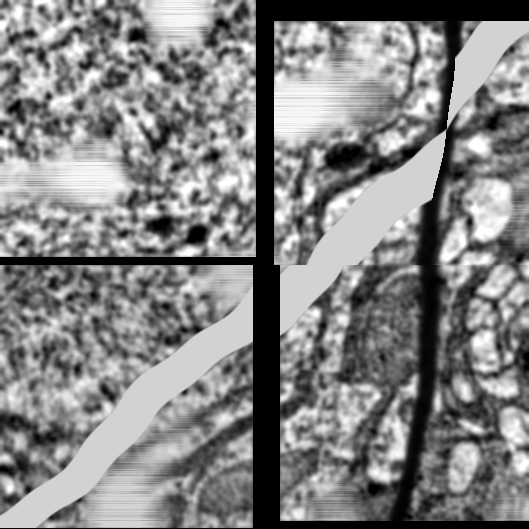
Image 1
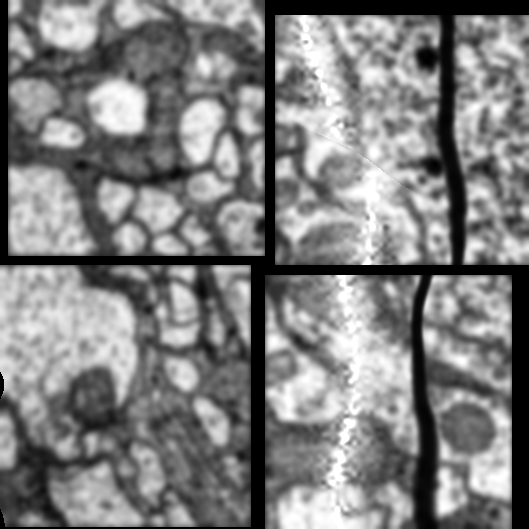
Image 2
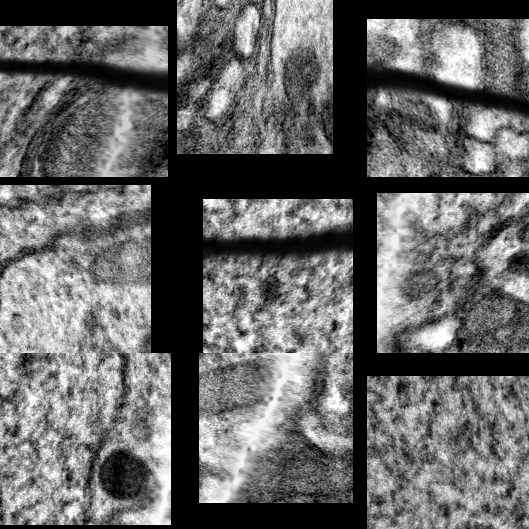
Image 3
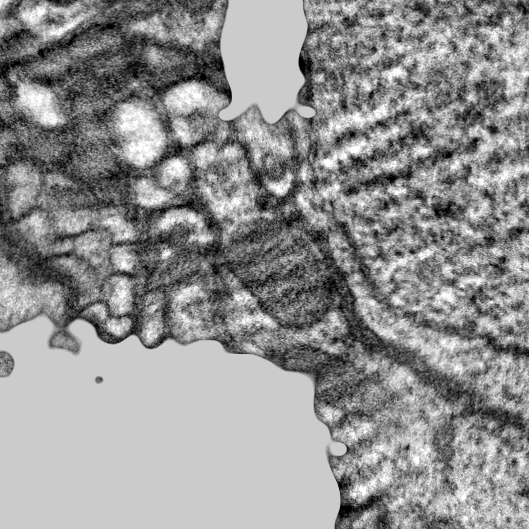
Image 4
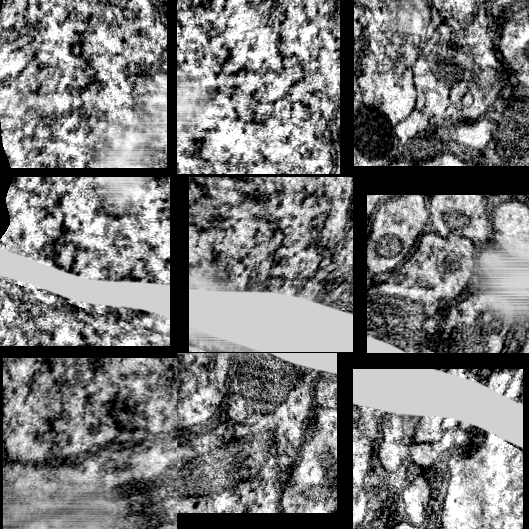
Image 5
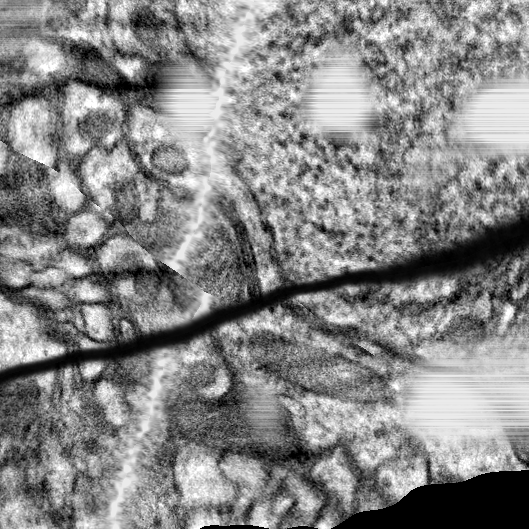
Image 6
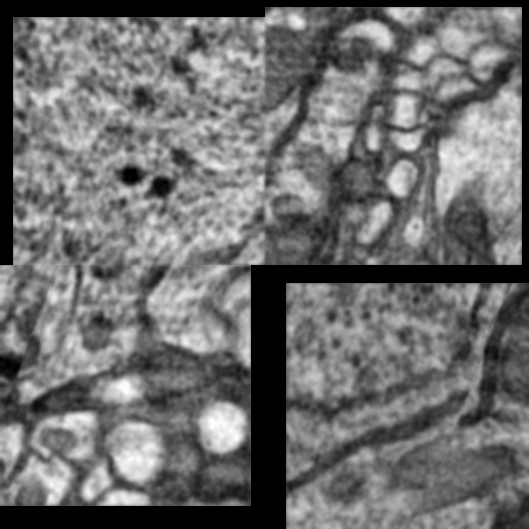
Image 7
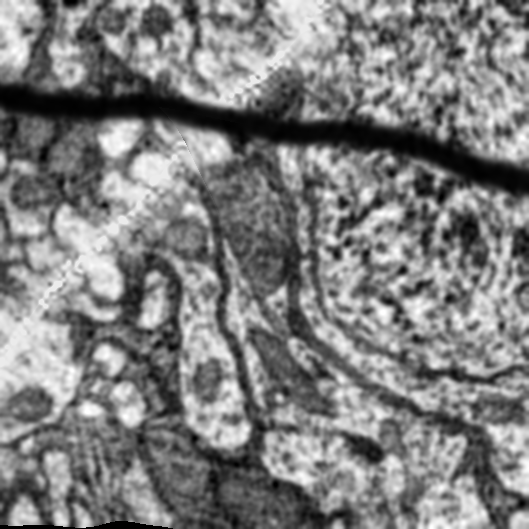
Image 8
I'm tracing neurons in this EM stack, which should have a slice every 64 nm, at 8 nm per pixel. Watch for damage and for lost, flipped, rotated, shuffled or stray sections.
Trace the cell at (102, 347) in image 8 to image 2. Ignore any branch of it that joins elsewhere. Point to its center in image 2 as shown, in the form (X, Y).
(183, 374)

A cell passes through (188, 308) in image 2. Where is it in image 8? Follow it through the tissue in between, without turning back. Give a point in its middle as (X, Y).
(107, 282)

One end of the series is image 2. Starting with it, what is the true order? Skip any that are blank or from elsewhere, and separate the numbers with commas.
2, 1, 7, 6, 3, 5, 4, 8

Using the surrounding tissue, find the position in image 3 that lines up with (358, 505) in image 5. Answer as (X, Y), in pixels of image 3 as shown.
(191, 59)

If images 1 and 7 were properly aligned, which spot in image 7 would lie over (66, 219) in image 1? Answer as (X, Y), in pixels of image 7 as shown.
(52, 167)

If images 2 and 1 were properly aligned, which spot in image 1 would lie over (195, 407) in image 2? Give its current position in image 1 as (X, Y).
(471, 449)

